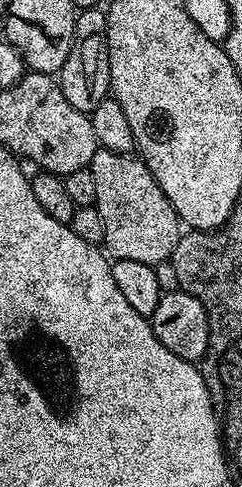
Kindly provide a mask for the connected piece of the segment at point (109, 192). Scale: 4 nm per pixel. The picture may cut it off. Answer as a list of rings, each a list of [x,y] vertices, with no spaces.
[[[98,147],[88,168],[91,174],[95,174],[95,207],[99,210],[99,218],[103,218],[104,247],[108,255],[113,260],[130,260],[154,266],[166,263],[183,235],[183,225],[171,202],[167,202],[167,194],[163,194],[159,182],[155,182],[151,170],[147,170],[147,166],[136,155],[112,152],[102,147]]]

